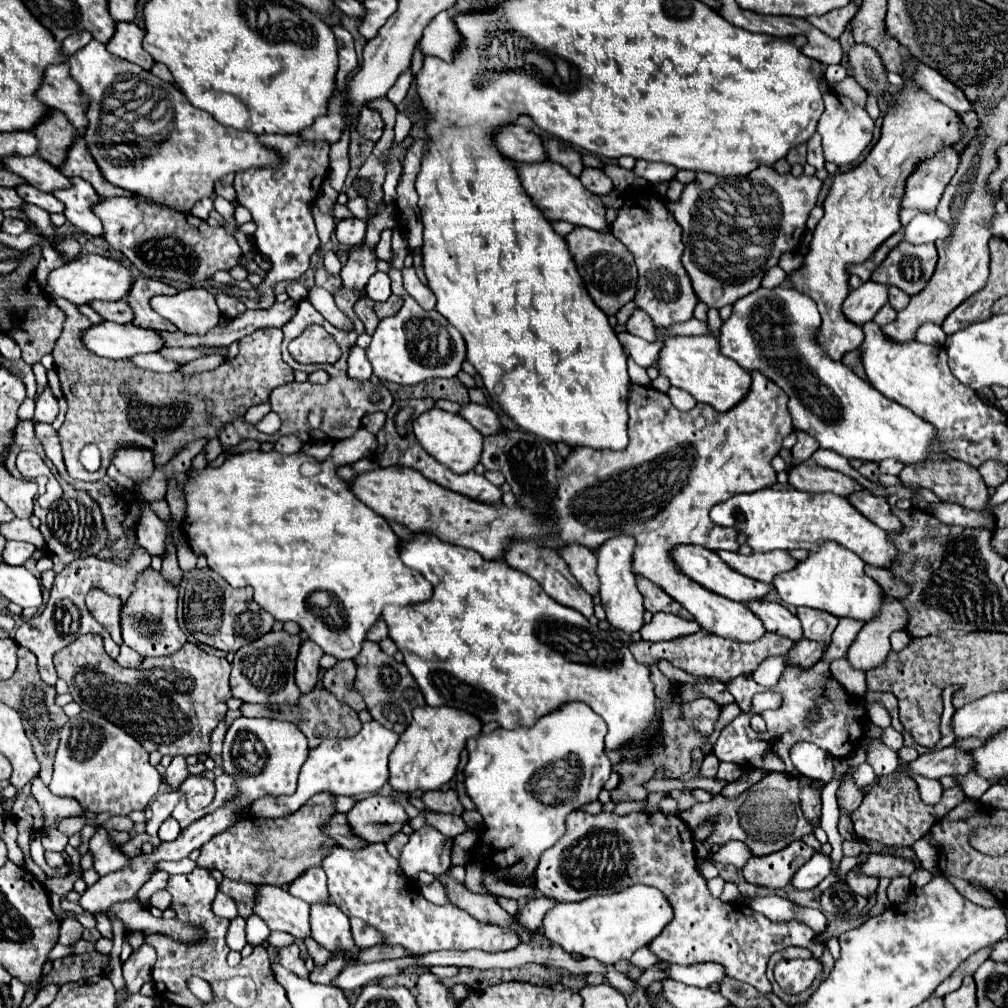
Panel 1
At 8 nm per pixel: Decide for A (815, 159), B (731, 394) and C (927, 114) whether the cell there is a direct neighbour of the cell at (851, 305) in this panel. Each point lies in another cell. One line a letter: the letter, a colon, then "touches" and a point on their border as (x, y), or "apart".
A: apart
B: apart
C: touches (844, 315)

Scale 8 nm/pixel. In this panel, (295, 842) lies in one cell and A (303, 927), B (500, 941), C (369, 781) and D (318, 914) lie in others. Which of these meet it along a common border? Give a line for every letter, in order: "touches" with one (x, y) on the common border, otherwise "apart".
A: touches (273, 885)
B: touches (328, 852)
C: touches (312, 797)
D: apart

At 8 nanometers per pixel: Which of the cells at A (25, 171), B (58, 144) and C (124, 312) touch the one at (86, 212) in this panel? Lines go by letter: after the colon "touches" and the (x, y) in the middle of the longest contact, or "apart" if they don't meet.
A: touches (64, 188)
B: apart
C: apart

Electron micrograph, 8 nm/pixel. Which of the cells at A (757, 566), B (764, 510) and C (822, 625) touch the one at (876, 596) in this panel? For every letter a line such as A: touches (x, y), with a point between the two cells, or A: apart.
A: touches (785, 571)
B: touches (842, 546)
C: touches (819, 609)

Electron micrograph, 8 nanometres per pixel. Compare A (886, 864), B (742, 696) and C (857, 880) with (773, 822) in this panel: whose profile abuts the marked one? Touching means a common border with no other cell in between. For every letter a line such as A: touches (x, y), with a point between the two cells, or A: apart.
A: apart
B: touches (785, 773)
C: apart

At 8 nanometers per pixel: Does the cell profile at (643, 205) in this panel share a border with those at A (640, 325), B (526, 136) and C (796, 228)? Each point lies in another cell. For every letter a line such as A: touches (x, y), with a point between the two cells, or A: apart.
A: touches (649, 317)
B: apart
C: touches (682, 251)

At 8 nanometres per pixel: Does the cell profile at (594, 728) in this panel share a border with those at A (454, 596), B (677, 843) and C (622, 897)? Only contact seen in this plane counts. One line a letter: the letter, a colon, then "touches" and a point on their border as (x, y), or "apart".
A: touches (560, 707)
B: touches (557, 840)
C: apart

